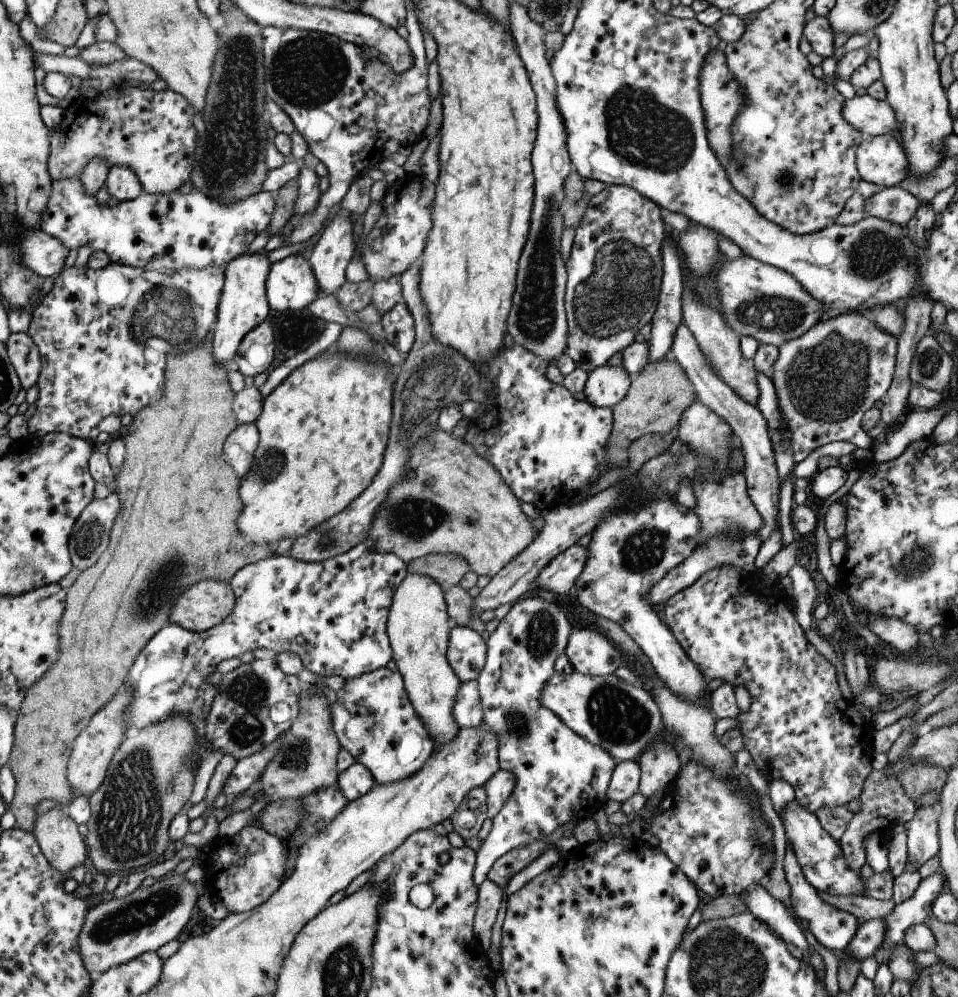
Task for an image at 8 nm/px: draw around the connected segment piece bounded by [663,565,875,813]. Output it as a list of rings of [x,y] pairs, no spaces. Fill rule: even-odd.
[[[723,565],[719,568],[713,568],[704,572],[695,579],[687,588],[683,588],[668,598],[663,608],[663,622],[673,634],[679,646],[683,648],[683,652],[687,654],[687,658],[699,668],[701,676],[705,680],[723,680],[734,688],[743,686],[747,690],[750,698],[749,706],[745,712],[740,712],[735,717],[738,729],[742,736],[744,749],[747,750],[749,756],[753,760],[757,772],[766,780],[767,785],[771,780],[785,780],[794,792],[794,800],[803,806],[809,812],[815,812],[818,808],[825,806],[841,806],[847,807],[851,800],[858,798],[863,788],[863,780],[867,778],[867,774],[872,771],[871,758],[873,758],[873,732],[875,732],[871,720],[865,720],[863,714],[859,714],[859,710],[853,706],[852,701],[847,701],[839,688],[837,687],[837,678],[835,677],[835,667],[833,667],[821,654],[815,651],[815,648],[805,639],[801,626],[797,624],[793,611],[793,603],[787,599],[787,594],[780,591],[779,583],[765,581],[762,575],[754,575],[750,572],[735,568],[734,566]]]

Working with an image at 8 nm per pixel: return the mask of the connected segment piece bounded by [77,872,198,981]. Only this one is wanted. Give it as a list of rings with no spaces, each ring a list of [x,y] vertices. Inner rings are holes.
[[[169,872],[163,877],[149,887],[140,885],[135,892],[123,898],[101,901],[85,910],[77,936],[77,948],[91,981],[109,968],[129,962],[145,952],[155,951],[181,934],[183,926],[189,922],[198,895],[185,874]]]

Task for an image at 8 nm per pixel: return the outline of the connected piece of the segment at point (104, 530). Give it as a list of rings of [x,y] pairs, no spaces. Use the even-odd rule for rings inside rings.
[[[112,489],[103,500],[93,497],[75,519],[67,546],[71,564],[79,574],[93,566],[107,548],[109,530],[119,506],[117,493]]]

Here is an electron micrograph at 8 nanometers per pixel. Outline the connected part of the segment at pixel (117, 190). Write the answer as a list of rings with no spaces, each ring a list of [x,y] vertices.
[[[111,166],[108,168],[104,186],[109,196],[120,202],[135,200],[141,194],[139,179],[125,166]]]

